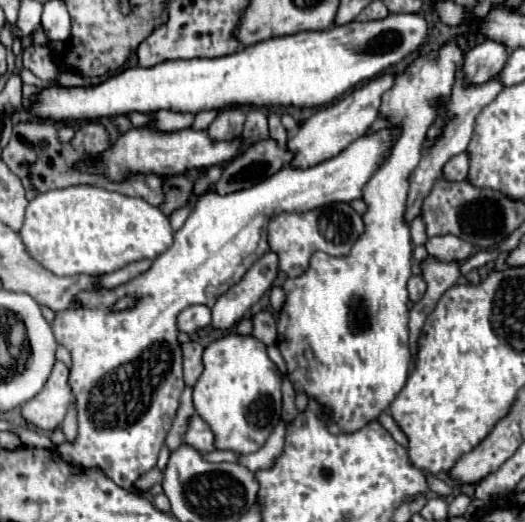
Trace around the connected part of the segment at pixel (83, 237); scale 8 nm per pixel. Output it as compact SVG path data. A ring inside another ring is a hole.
M77 185L41 193L33 201L29 201L25 223L21 227L21 239L29 255L55 275L103 275L139 259L155 259L171 247L173 229L169 217L143 199L125 197L117 191L107 191L95 185Z

